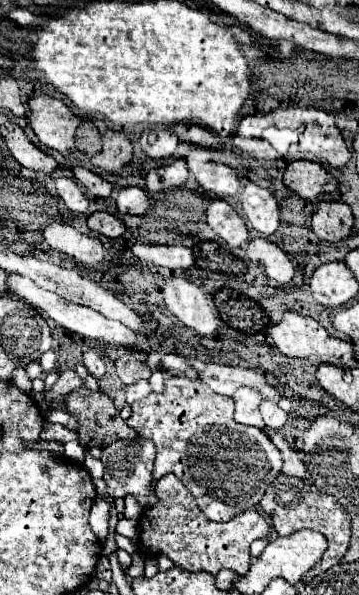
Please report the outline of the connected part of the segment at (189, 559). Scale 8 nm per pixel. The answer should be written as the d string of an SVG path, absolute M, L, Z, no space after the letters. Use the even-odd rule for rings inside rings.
M167 474L163 480L157 482L155 494L159 502L153 508L141 512L139 530L141 530L141 548L143 552L165 554L175 562L175 566L189 570L189 572L209 572L217 574L219 570L227 568L243 576L251 564L249 546L257 538L267 538L269 524L265 516L257 514L255 510L241 512L233 516L229 522L211 522L195 504L195 498L189 490L177 480L177 476Z

